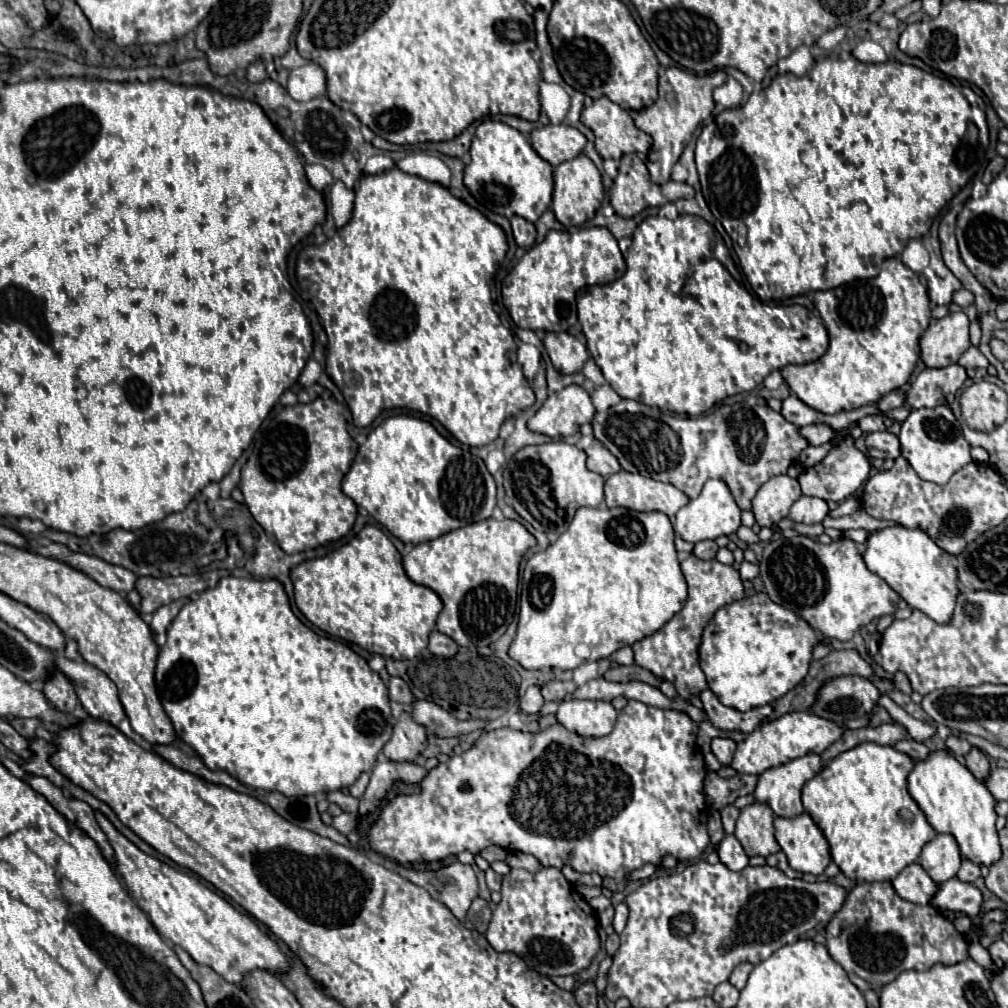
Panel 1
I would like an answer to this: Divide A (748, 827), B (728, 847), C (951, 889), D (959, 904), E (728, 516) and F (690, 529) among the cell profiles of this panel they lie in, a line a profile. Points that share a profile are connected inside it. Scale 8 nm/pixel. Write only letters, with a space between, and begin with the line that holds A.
A
B
C D
E F

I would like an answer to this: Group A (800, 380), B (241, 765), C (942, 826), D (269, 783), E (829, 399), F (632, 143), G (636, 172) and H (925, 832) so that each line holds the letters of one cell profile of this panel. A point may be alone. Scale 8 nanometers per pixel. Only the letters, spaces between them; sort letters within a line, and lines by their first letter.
A E
B D
C
F
G
H

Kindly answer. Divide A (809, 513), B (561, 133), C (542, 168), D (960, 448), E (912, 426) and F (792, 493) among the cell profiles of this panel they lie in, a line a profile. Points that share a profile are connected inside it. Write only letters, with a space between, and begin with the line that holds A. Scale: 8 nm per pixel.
A
B
C
D E
F

